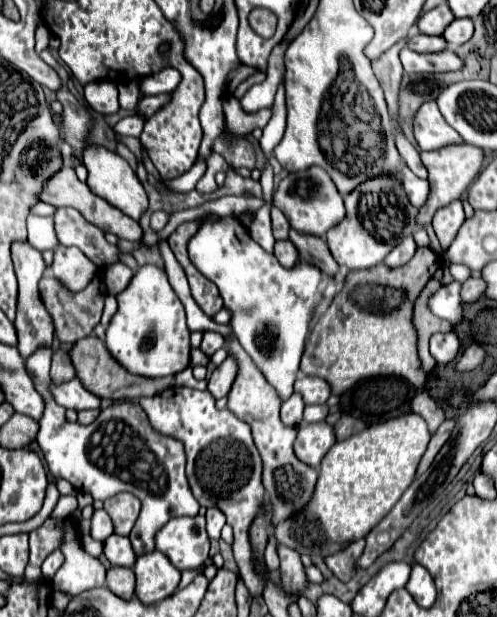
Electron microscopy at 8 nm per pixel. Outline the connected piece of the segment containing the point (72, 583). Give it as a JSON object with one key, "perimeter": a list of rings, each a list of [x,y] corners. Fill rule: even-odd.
{"perimeter":[[[67,519],[65,525],[65,541],[61,551],[65,555],[65,563],[52,579],[53,590],[75,597],[83,591],[105,587],[105,567],[99,563],[99,559],[87,555],[81,549],[79,531],[71,519]]]}

